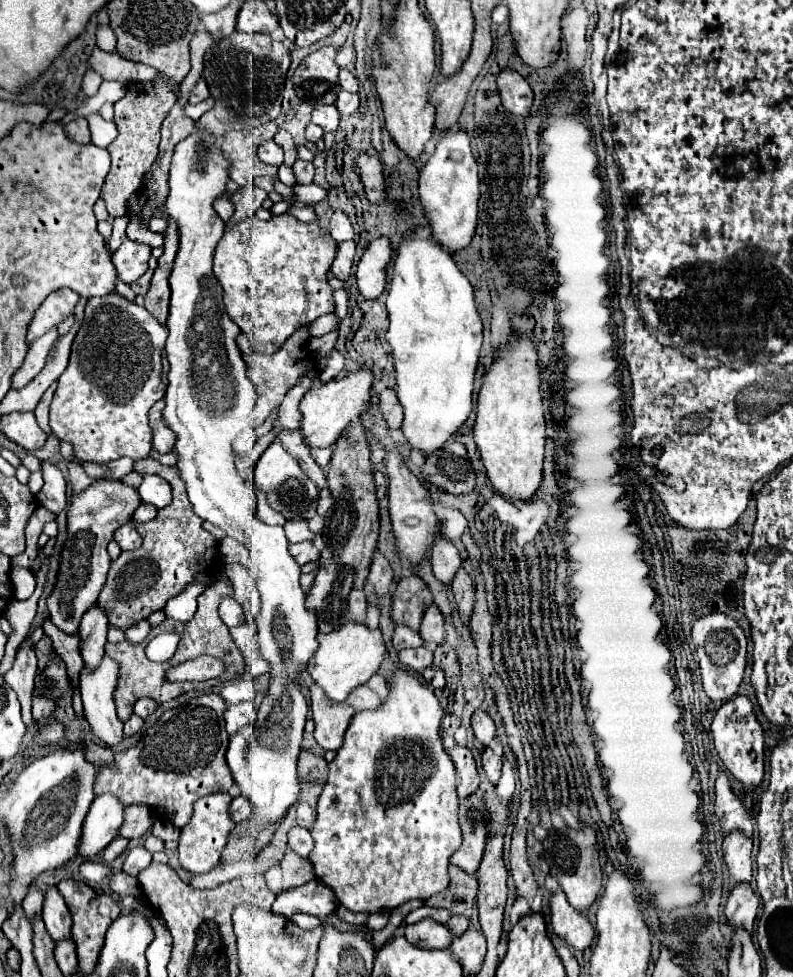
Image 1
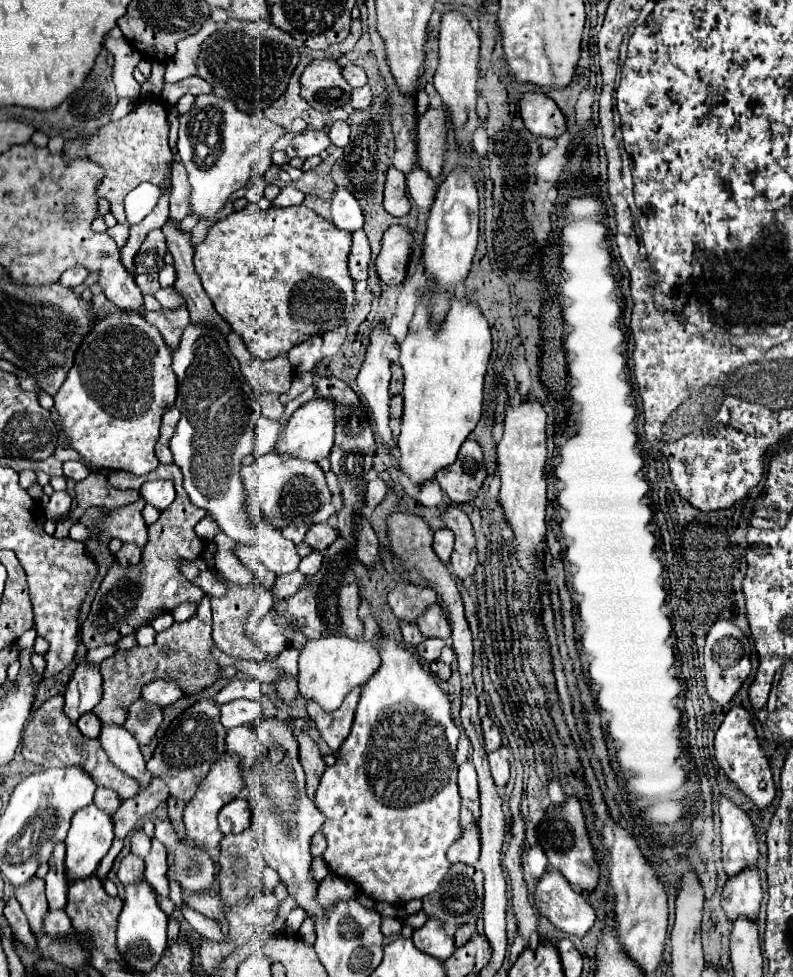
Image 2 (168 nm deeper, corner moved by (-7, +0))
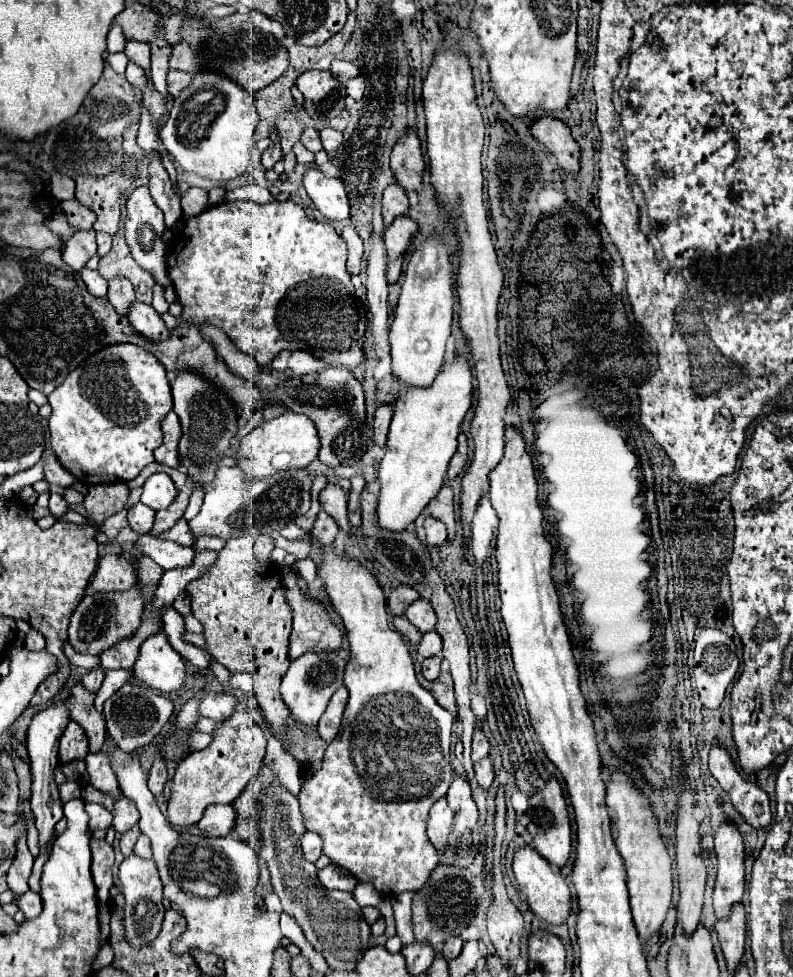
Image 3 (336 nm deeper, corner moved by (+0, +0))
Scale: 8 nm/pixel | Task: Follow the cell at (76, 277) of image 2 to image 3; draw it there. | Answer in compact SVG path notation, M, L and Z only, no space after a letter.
M77 231L73 237L67 239L65 249L63 249L63 261L71 265L75 271L81 271L85 263L97 253L97 243L95 243L95 231Z

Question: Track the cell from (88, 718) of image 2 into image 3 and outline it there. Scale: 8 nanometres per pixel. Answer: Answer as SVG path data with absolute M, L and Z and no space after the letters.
M71 721L59 743L59 763L71 763L77 759L85 759L87 753L87 735L75 721Z

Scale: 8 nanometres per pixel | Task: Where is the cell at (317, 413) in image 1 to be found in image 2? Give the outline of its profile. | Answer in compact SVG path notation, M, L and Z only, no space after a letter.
M314 397L312 401L298 407L290 417L288 427L280 433L276 451L280 451L280 455L296 455L296 457L300 457L304 461L312 461L312 463L318 463L320 459L328 457L330 449L334 445L334 427L336 427L334 407L336 407L336 403L332 399L322 399L322 397Z

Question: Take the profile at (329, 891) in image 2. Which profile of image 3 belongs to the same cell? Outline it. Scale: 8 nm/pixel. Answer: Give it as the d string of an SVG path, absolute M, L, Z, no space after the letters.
M333 863L323 867L319 871L319 881L323 883L325 889L345 889L345 891L353 891L357 885L357 879L345 871L343 867L335 867Z

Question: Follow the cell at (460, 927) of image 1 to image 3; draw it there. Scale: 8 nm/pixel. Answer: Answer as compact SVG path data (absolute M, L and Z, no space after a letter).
M453 937L453 939L449 939L449 941L443 945L441 953L443 953L443 957L445 957L447 961L451 961L451 959L459 957L461 947L463 947L463 939L461 939L461 937Z

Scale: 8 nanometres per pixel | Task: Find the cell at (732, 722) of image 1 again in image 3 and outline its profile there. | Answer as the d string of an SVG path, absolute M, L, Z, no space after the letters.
M719 743L709 753L709 771L729 793L733 807L751 827L767 827L771 823L767 793L735 769L729 753Z

